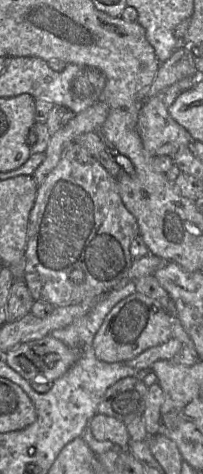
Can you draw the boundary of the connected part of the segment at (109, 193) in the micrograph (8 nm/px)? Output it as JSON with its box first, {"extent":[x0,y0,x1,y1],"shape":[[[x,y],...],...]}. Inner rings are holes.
{"extent":[24,142,139,307],"shape":[[[73,142],[68,145],[63,151],[62,157],[58,165],[50,172],[45,178],[44,182],[38,187],[35,204],[31,210],[29,216],[29,223],[27,229],[27,246],[26,246],[26,266],[24,281],[29,289],[31,295],[35,301],[46,301],[55,307],[68,306],[78,304],[86,298],[103,297],[110,291],[116,289],[121,284],[121,281],[125,281],[133,263],[134,258],[130,253],[130,244],[132,240],[139,236],[139,225],[136,218],[130,213],[130,211],[124,205],[120,193],[117,180],[112,177],[108,171],[93,158],[86,148],[79,143]],[[74,269],[83,270],[85,277],[83,282],[73,282],[69,275]]]}

